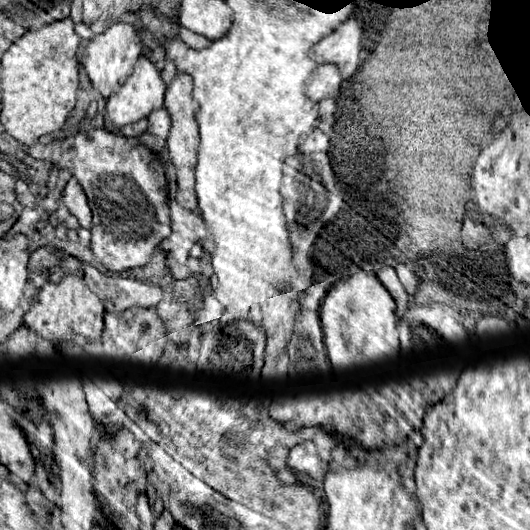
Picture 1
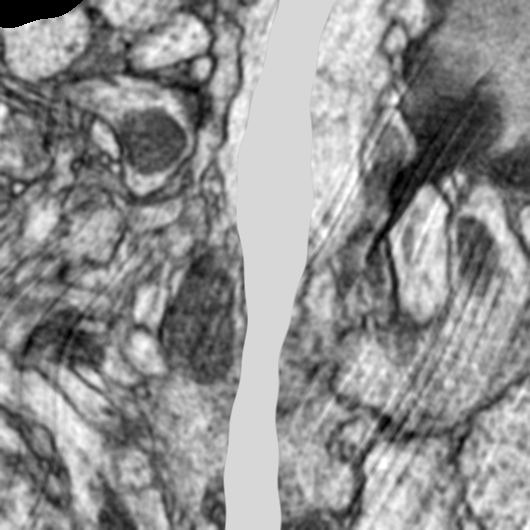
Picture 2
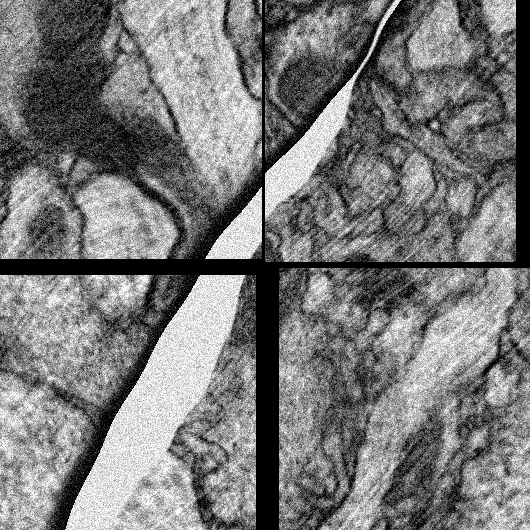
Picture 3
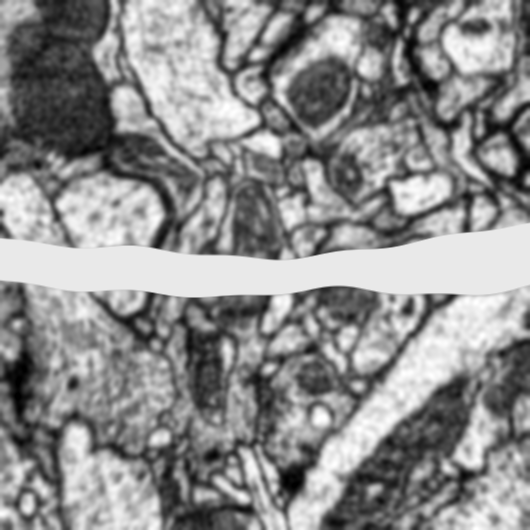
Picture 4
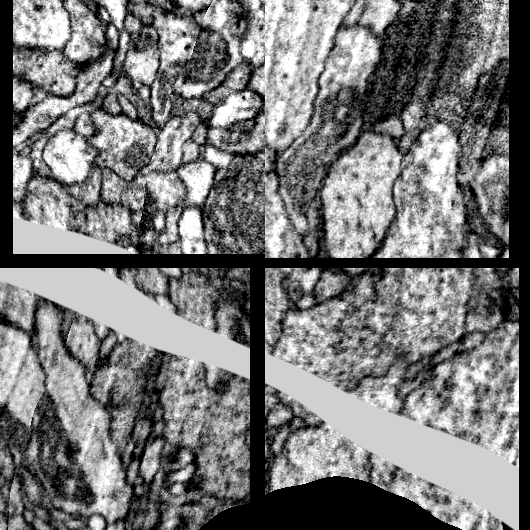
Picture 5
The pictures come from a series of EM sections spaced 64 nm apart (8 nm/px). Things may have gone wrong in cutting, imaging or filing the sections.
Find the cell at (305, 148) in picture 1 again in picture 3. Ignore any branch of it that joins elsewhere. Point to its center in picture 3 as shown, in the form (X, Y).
(125, 44)

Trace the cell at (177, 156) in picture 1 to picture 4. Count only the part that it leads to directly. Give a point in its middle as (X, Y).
(243, 23)

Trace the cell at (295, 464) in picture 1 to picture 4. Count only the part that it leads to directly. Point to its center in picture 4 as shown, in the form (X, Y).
(160, 438)

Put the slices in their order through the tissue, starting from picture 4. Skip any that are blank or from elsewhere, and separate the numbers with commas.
4, 5, 3, 2, 1

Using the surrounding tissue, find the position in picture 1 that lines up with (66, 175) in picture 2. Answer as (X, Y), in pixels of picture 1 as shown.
(29, 235)

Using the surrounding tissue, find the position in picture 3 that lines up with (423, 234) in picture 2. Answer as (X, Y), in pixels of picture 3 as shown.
(119, 230)

